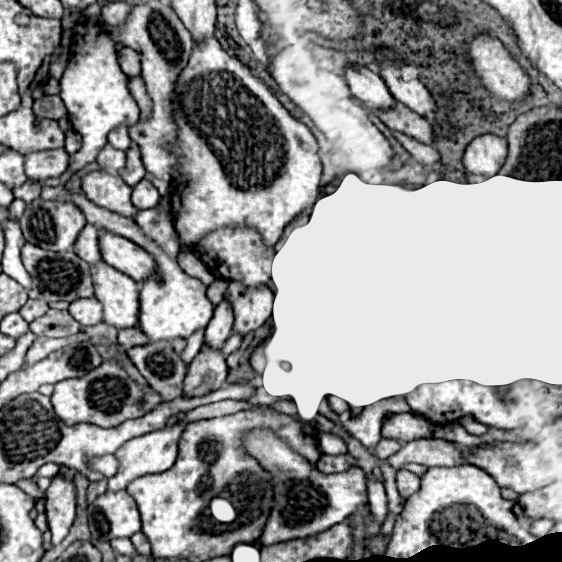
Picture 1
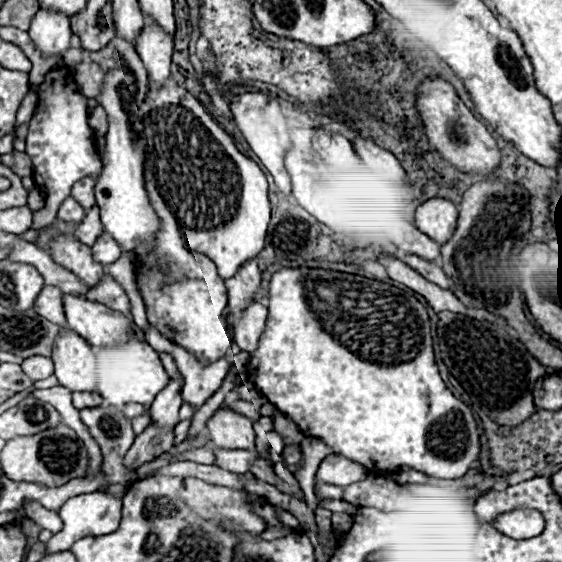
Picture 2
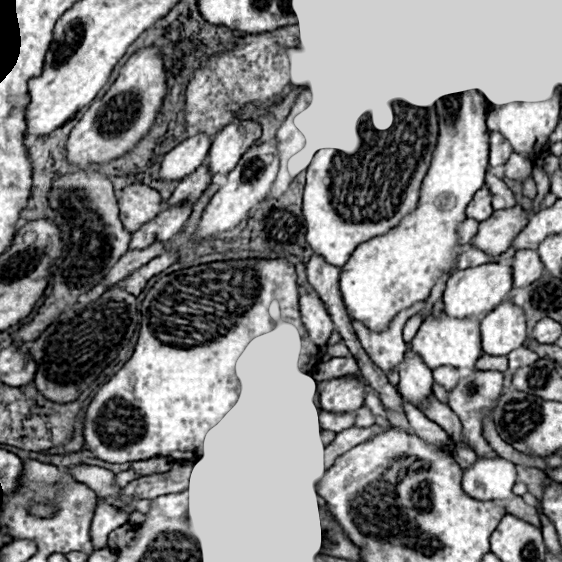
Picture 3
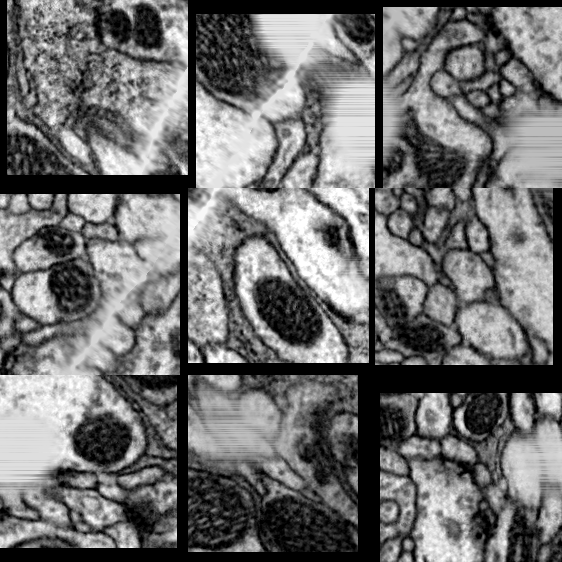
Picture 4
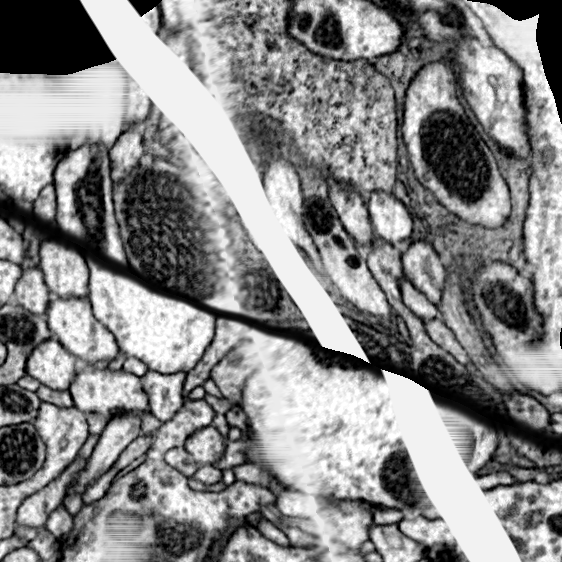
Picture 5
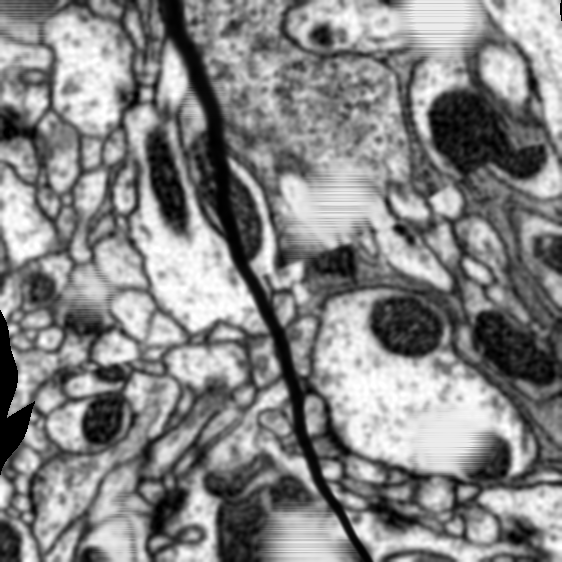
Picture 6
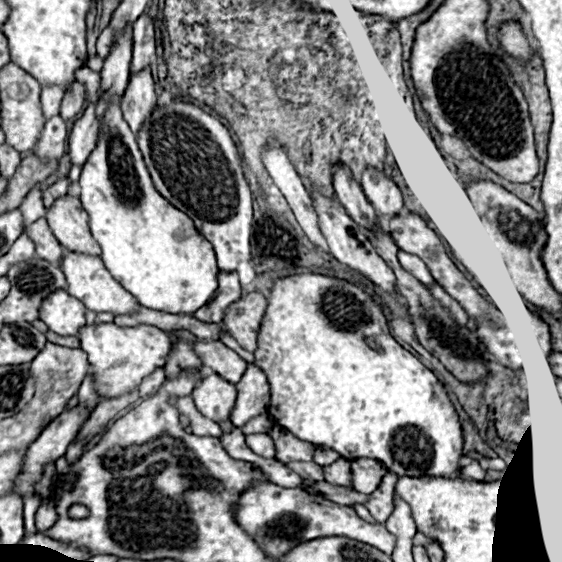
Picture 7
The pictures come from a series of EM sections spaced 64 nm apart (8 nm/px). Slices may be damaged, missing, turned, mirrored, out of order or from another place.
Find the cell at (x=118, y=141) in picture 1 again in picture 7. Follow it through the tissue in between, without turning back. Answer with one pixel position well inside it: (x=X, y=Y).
(x=73, y=100)

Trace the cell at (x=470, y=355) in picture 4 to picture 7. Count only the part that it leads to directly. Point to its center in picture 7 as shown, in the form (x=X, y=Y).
(x=61, y=312)

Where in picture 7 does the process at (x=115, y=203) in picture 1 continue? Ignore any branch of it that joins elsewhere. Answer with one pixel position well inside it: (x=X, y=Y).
(x=68, y=222)

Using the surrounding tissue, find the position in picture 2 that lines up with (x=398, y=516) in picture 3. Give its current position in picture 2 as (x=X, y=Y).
(x=178, y=557)

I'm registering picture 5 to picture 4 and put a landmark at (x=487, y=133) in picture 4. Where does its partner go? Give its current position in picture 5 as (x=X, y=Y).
(x=216, y=511)

